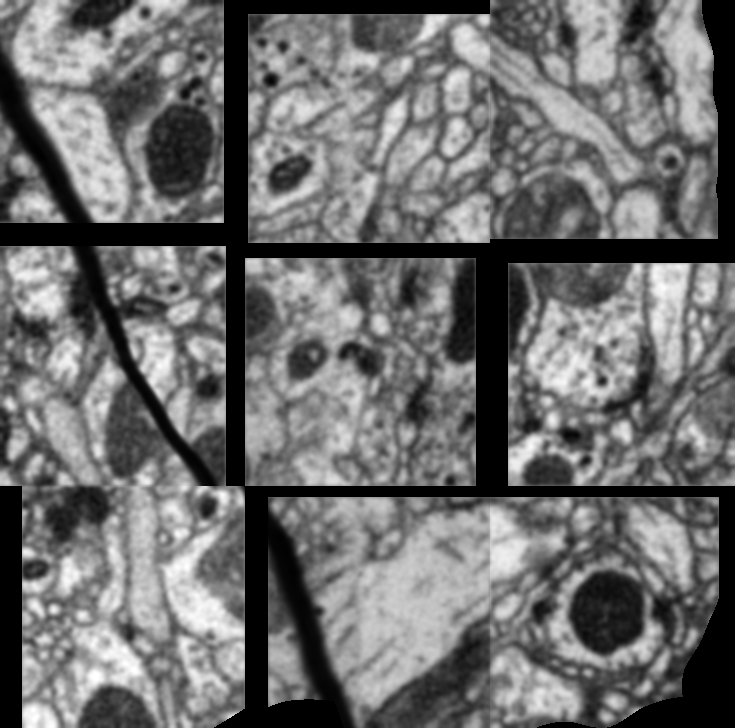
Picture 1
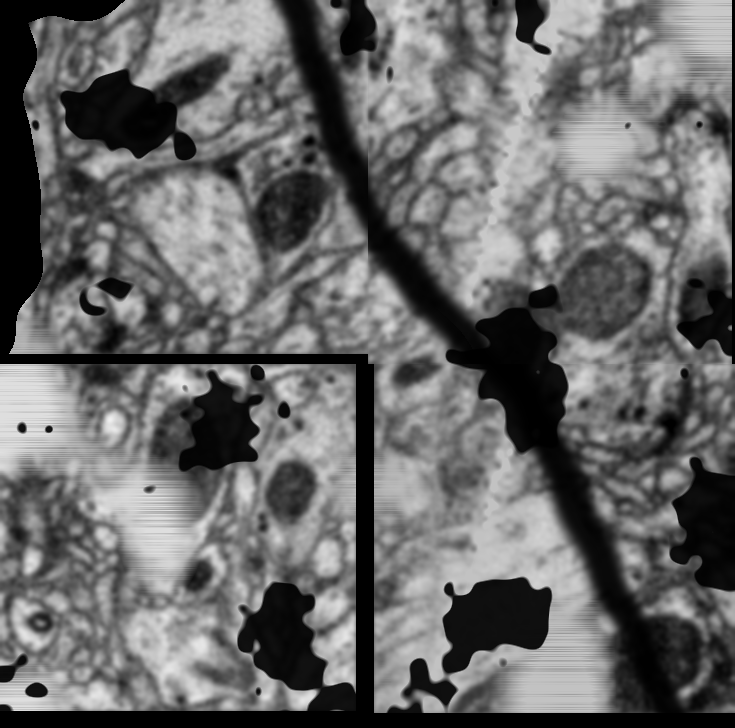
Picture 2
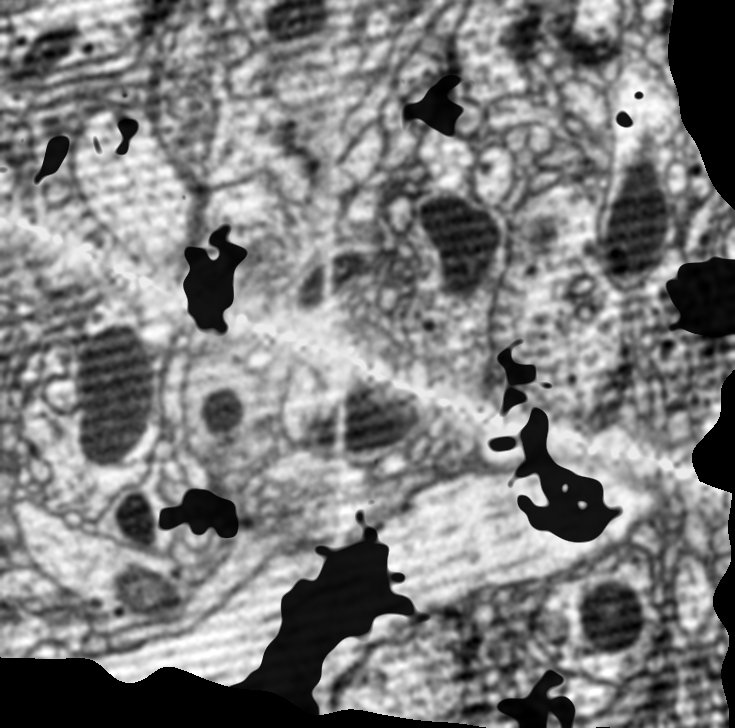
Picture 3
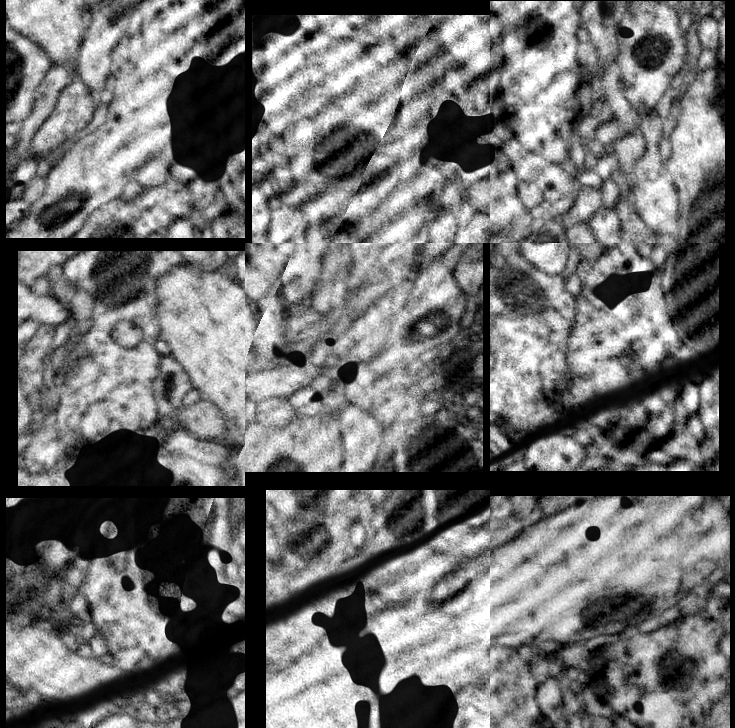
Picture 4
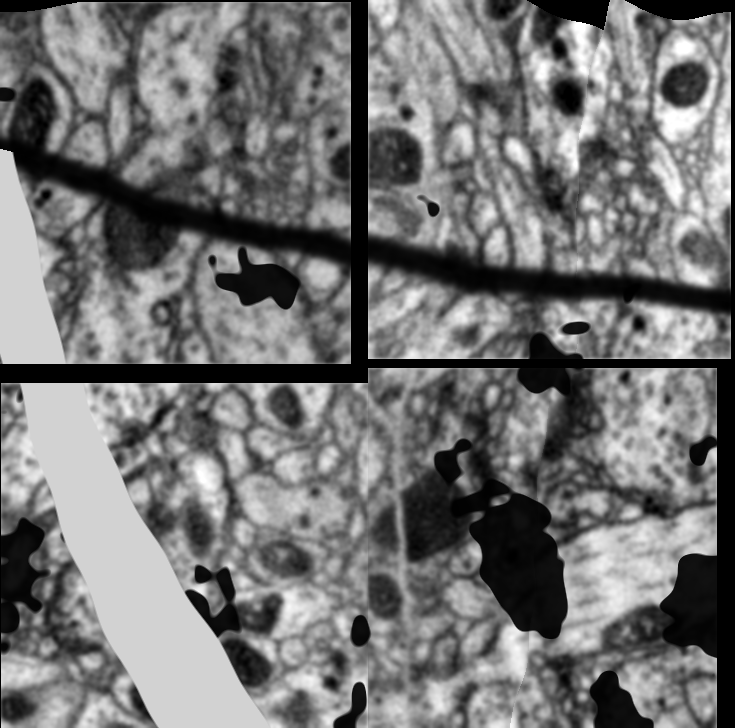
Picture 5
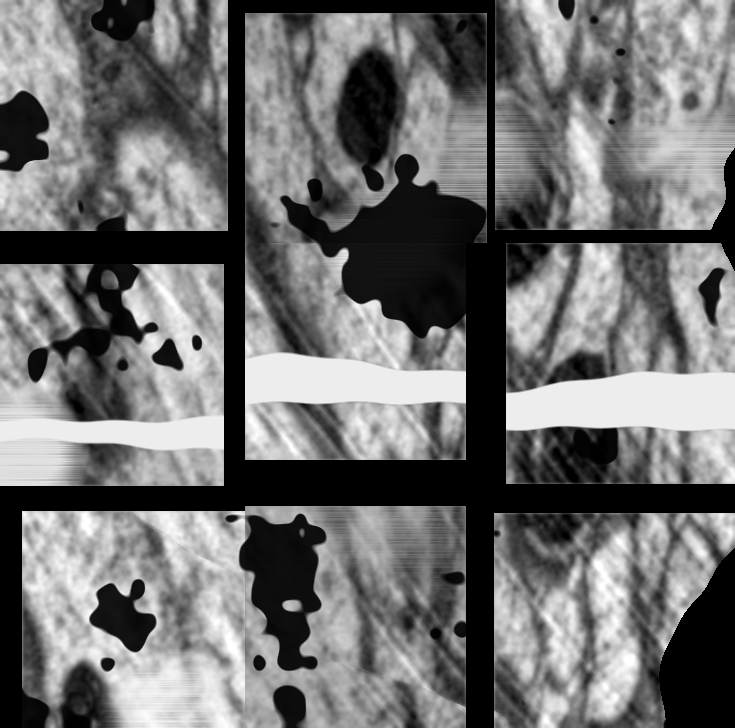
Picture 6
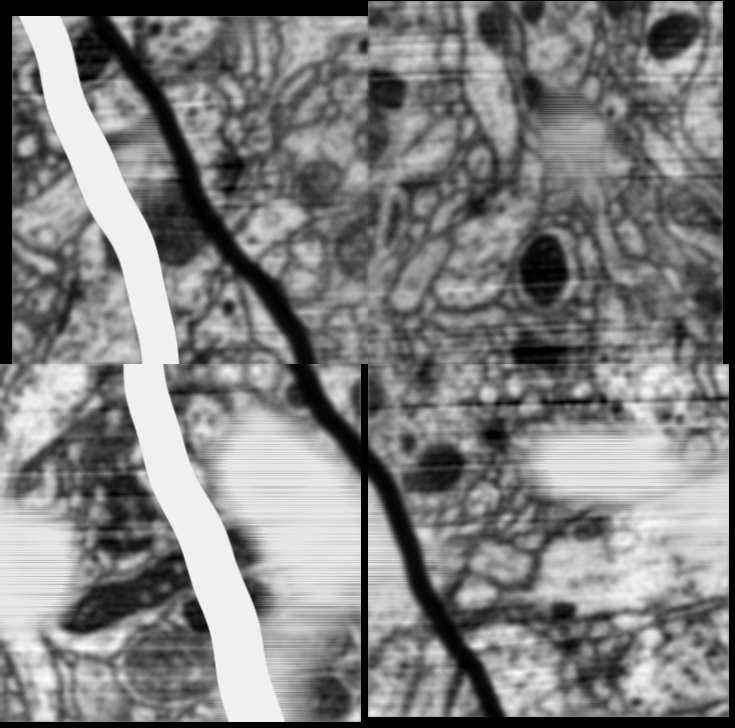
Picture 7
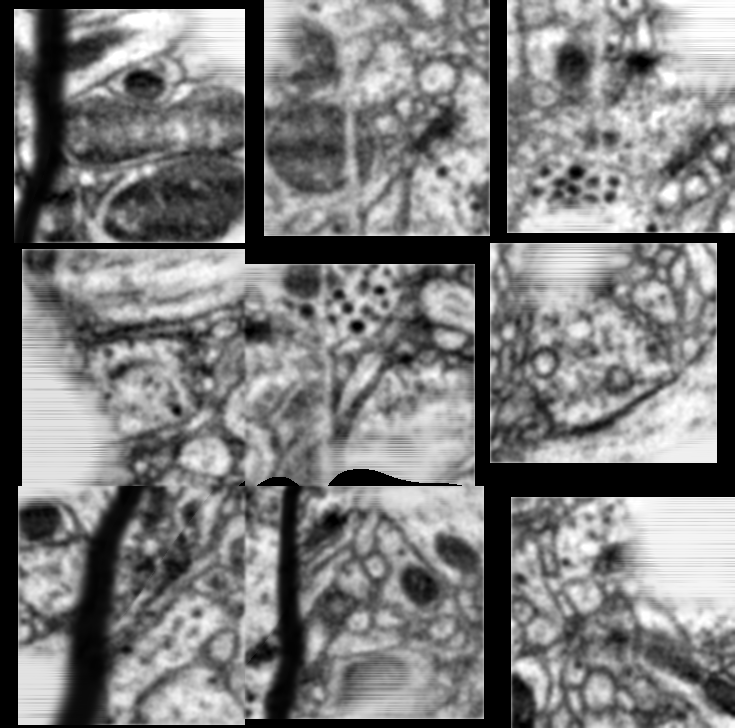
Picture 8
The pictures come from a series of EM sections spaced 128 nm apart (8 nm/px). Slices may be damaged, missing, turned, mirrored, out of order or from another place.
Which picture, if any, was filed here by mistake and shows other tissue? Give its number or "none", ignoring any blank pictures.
6

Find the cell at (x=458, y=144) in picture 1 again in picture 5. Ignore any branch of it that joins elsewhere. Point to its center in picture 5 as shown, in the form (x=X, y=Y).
(x=498, y=251)

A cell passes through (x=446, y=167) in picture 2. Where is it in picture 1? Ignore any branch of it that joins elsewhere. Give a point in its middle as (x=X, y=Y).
(x=459, y=98)

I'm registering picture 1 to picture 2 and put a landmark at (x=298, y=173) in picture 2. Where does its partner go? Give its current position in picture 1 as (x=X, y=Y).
(x=176, y=115)

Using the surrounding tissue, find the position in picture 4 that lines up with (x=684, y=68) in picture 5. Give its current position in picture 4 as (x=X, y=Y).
(x=656, y=27)

